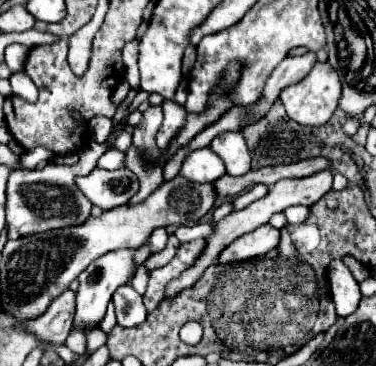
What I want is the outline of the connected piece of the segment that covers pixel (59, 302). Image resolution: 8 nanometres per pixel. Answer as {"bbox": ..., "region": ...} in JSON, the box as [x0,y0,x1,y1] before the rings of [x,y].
{"bbox":[23,292,75,346],"region":[[[63,292],[49,304],[45,314],[37,316],[35,320],[27,320],[23,328],[31,330],[41,342],[55,346],[65,344],[67,334],[73,330],[73,298],[75,292]]]}

